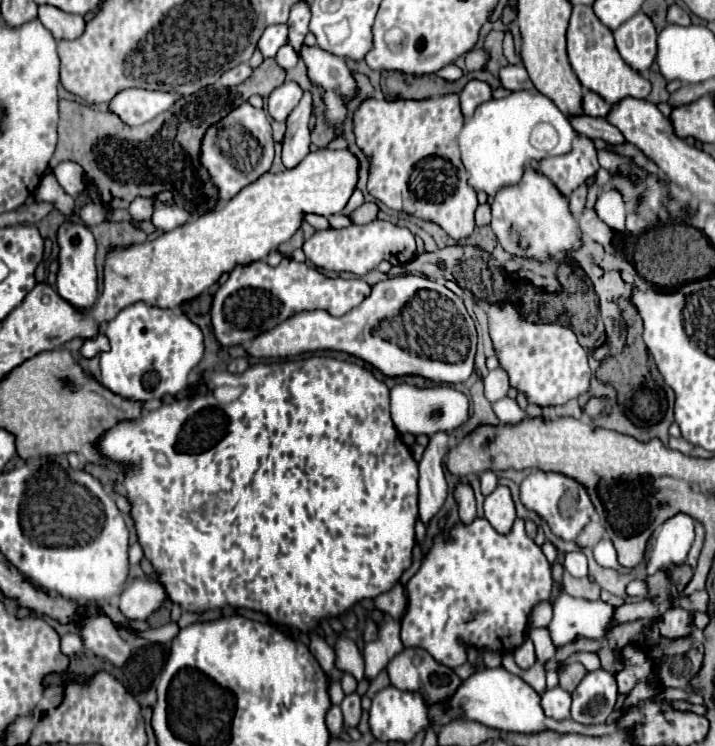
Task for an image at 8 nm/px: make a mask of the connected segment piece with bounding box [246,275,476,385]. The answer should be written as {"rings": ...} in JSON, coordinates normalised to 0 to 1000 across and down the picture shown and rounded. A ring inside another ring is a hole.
{"rings":[[[557,369],[557,371],[537,374],[520,382],[520,393],[501,412],[487,417],[481,425],[464,425],[456,417],[425,417],[425,420],[408,422],[389,438],[361,449],[344,471],[355,479],[406,481],[422,473],[456,471],[456,468],[481,471],[492,479],[501,479],[517,487],[523,495],[529,495],[540,505],[585,503],[585,505],[601,508],[610,516],[649,513],[660,503],[660,492],[663,492],[666,441],[646,401],[635,390],[629,390],[627,385],[599,371]],[[587,387],[596,390],[593,395],[604,395],[604,401],[599,398],[596,406],[590,401],[587,457],[585,457],[585,446],[582,449],[565,446],[565,462],[554,462],[545,454],[537,454],[534,446],[526,444],[526,438],[531,438],[537,428],[551,428]]]}

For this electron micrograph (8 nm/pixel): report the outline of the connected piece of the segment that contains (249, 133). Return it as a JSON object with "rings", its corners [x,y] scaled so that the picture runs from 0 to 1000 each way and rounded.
{"rings":[[[338,138],[310,162],[288,173],[283,184],[283,208],[277,213],[288,224],[294,243],[305,251],[305,267],[322,269],[344,248],[375,232],[383,216],[383,186],[375,154],[369,146],[358,146],[350,138]]]}

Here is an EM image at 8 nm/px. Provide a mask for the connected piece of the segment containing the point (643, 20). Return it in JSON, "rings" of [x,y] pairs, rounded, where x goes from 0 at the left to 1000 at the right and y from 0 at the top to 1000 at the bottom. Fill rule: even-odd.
{"rings":[[[895,15],[887,23],[881,23],[876,31],[870,31],[859,42],[859,52],[870,79],[881,90],[901,98],[912,87],[917,76],[920,44],[912,25],[903,17]]]}

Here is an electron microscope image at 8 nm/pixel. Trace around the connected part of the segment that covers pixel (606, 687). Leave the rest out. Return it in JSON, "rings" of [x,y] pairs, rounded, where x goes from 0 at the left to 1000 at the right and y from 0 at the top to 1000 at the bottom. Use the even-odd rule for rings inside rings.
{"rings":[[[836,897],[822,902],[800,929],[797,961],[814,972],[839,972],[859,953],[864,921],[859,902]]]}

